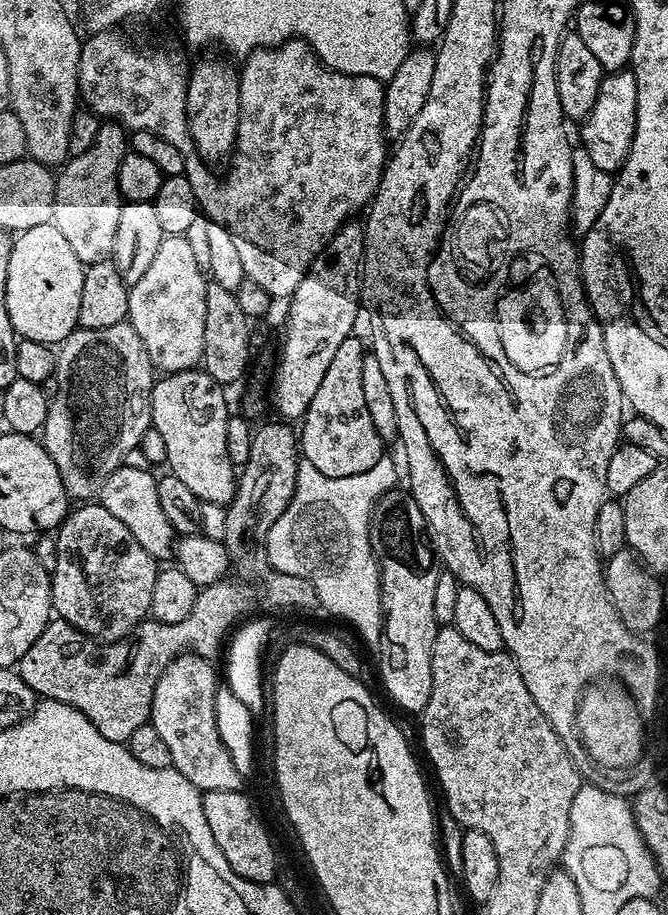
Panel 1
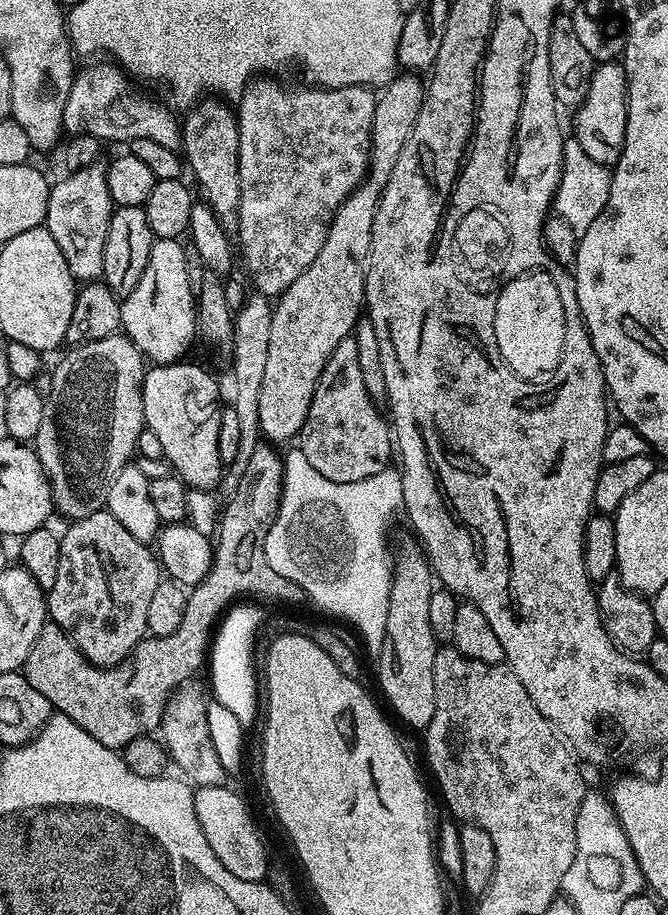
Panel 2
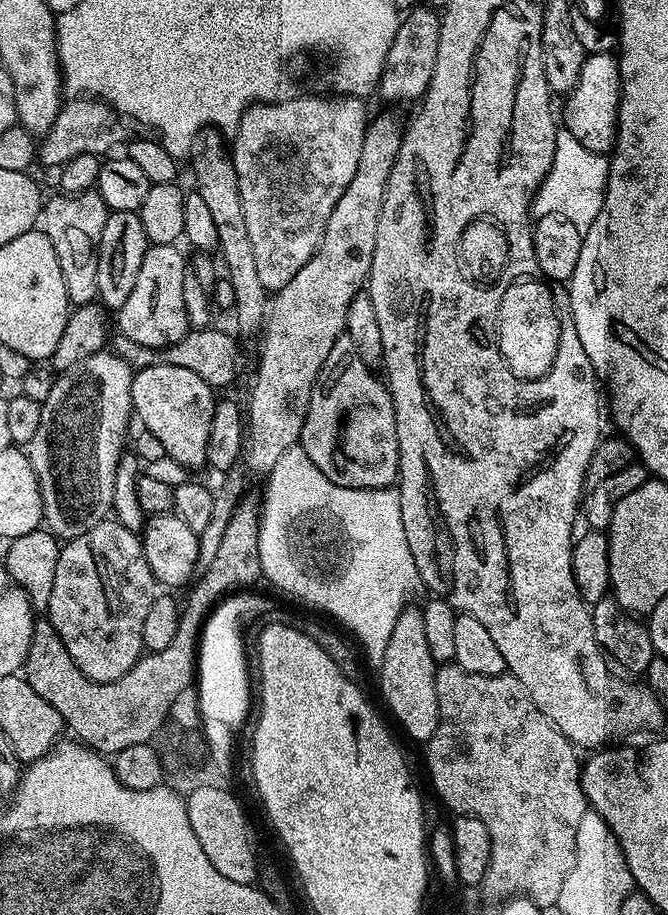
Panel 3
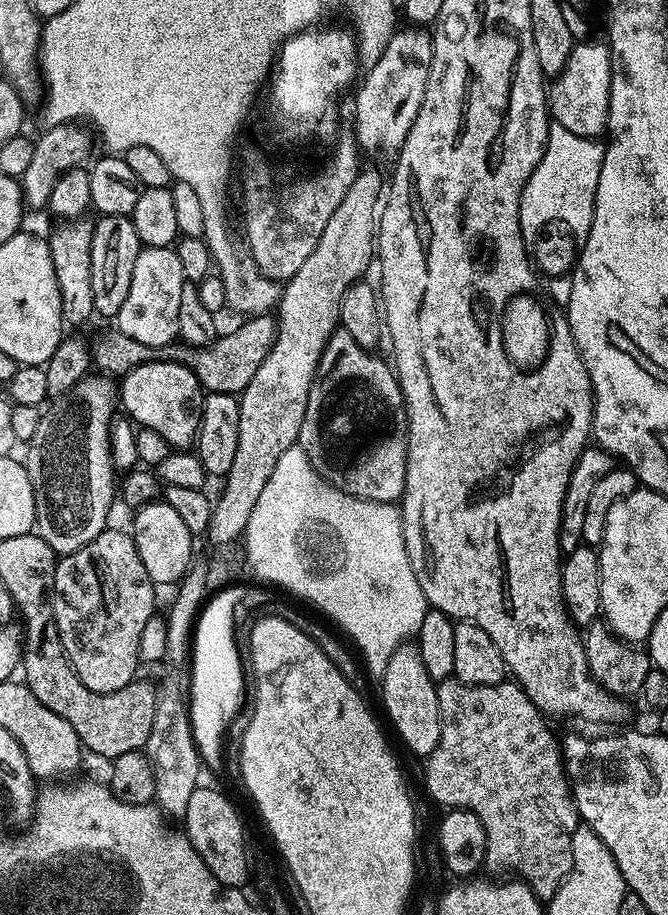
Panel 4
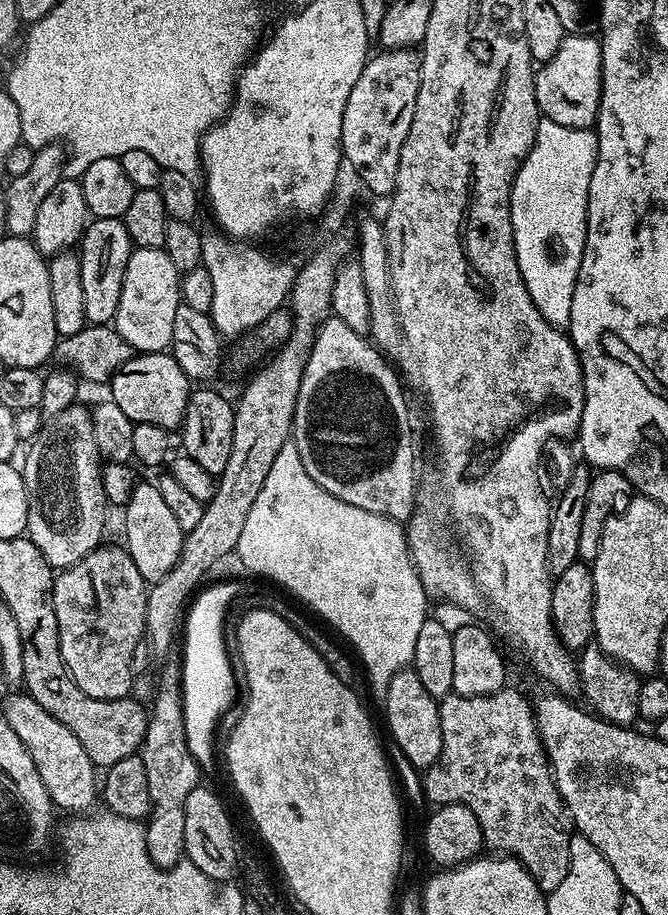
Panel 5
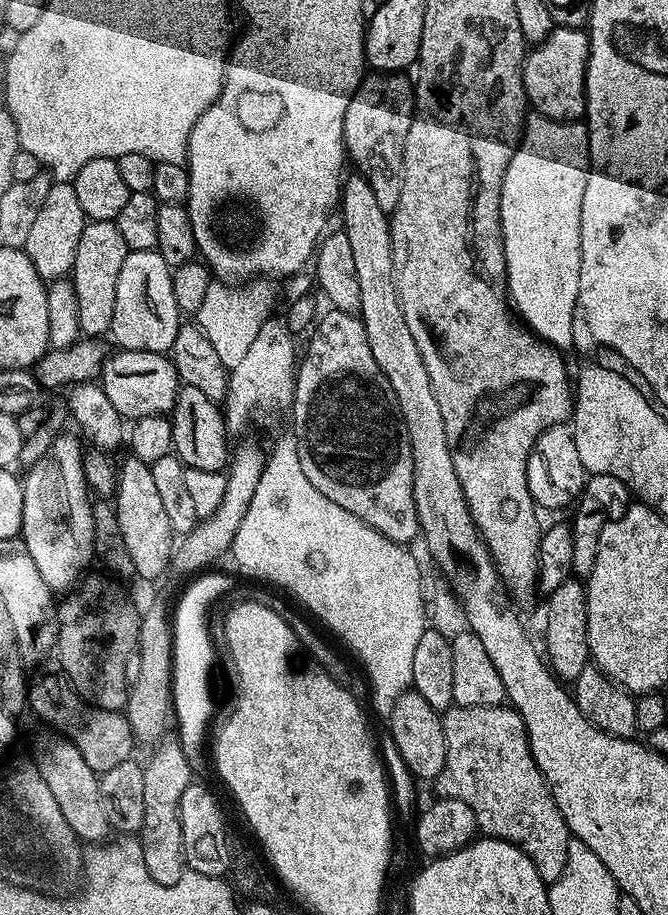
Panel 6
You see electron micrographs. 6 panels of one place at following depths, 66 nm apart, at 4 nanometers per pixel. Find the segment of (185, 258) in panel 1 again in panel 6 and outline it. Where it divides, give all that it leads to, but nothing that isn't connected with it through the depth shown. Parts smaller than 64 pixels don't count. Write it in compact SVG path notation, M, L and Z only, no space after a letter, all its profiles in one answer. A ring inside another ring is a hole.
M155 250L129 251L126 262L122 262L122 270L118 274L118 290L114 294L114 316L110 336L117 340L121 349L129 352L163 352L172 347L174 338L182 326L182 313L178 302L174 302L174 286L172 285L173 269L168 267L162 254Z

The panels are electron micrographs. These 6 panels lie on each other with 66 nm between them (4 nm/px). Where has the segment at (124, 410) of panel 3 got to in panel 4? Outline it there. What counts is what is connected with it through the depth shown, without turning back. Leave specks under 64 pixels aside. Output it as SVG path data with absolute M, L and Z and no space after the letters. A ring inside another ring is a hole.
M89 374L74 387L47 405L38 422L38 430L26 442L28 477L34 490L36 503L37 536L41 536L60 556L69 556L74 550L82 550L86 542L94 542L98 534L109 527L108 511L114 500L114 469L112 447L108 444L108 429L114 419L112 411L118 408L118 388L107 375Z

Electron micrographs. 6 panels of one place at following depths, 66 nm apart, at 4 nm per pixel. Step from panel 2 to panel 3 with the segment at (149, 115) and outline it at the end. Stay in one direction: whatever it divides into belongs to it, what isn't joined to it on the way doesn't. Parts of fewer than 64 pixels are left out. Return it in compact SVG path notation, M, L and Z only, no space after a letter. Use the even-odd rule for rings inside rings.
M72 98L61 107L58 118L54 118L54 126L39 141L38 160L53 170L59 169L70 158L78 154L104 154L111 144L127 141L130 133L119 124L117 113L107 104L96 98Z

